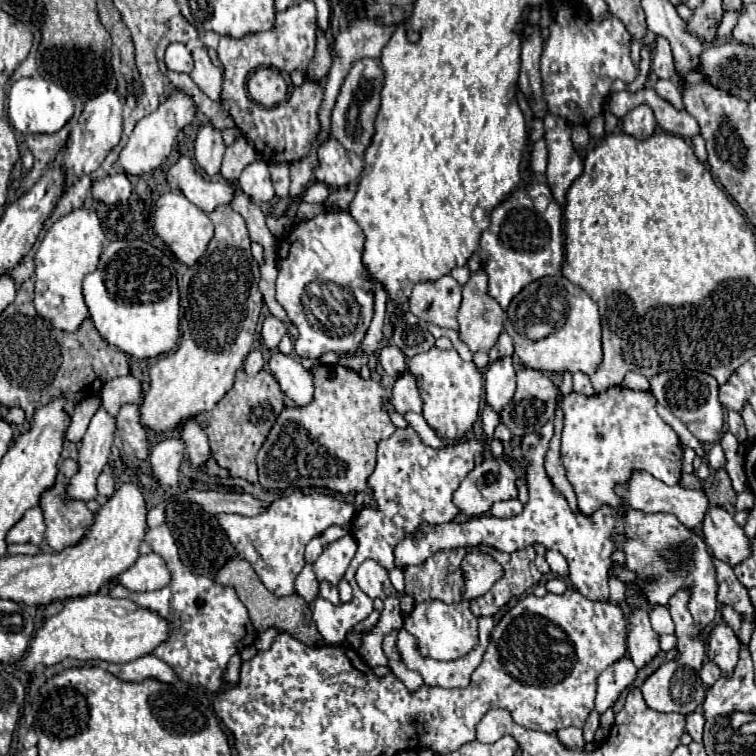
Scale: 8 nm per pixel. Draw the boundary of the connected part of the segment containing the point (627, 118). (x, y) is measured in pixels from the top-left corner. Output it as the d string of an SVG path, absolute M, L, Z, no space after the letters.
M638 105L622 117L622 133L630 135L638 141L654 135L654 129L656 129L656 121L654 121L654 113L648 105Z

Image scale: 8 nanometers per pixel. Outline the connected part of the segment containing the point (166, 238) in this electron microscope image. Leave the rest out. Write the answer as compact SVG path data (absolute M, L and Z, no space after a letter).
M180 191L164 193L156 201L154 231L162 237L162 241L170 247L170 251L176 255L176 259L182 261L184 265L194 265L202 257L202 253L206 251L206 247L214 235L214 227L212 227L208 215L202 213L196 205L192 205L186 197L182 197Z

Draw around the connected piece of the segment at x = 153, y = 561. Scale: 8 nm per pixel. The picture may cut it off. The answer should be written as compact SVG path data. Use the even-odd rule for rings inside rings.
M148 553L140 555L130 569L116 577L116 581L130 591L154 591L162 589L162 585L168 585L170 571L166 569L162 557L158 557L156 553Z

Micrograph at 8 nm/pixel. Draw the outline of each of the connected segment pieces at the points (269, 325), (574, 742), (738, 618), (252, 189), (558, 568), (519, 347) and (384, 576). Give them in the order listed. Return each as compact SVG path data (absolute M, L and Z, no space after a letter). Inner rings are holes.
M268 315L262 321L262 345L266 351L276 349L284 335L286 335L286 325L280 319L276 319L274 315Z
M564 727L564 729L558 729L556 731L560 743L564 743L566 747L584 747L584 737L582 737L582 731L578 727Z
M728 605L722 607L722 619L724 619L724 623L730 625L734 631L738 631L740 625L742 625L742 615L740 615L736 609L730 609Z
M254 161L250 163L244 171L242 177L238 179L240 189L254 201L254 203L262 203L262 201L270 201L274 197L274 187L272 187L272 179L270 179L270 171L268 165L264 161Z
M546 551L546 561L548 561L552 573L556 573L560 577L568 575L568 563L566 563L562 553L558 553L558 551Z
M552 275L552 277L542 277L534 283L530 283L514 301L510 303L506 311L506 333L514 339L514 351L520 357L520 361L538 371L582 371L586 375L594 373L598 367L598 361L602 361L602 343L600 343L600 317L598 317L598 305L574 283L570 283L562 275Z
M364 561L356 571L358 587L370 597L370 599L386 599L392 595L398 595L394 587L390 585L388 571L382 569L376 561Z

